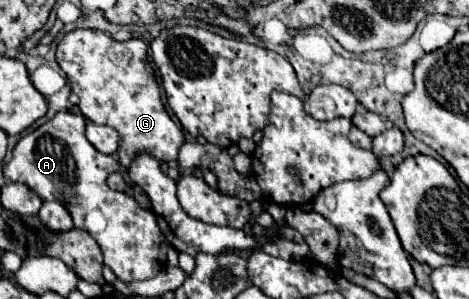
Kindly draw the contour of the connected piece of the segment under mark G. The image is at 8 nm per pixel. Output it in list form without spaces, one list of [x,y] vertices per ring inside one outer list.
[[[73,30],[65,34],[65,38],[57,46],[57,62],[61,70],[67,74],[71,90],[79,96],[79,110],[83,116],[95,124],[105,124],[117,130],[119,134],[119,160],[123,166],[129,166],[135,152],[143,150],[153,154],[157,160],[171,162],[177,160],[177,150],[183,144],[183,134],[179,126],[167,114],[161,102],[161,90],[153,72],[153,66],[147,58],[147,44],[143,40],[131,38],[125,42],[117,42],[111,36],[99,30]]]

